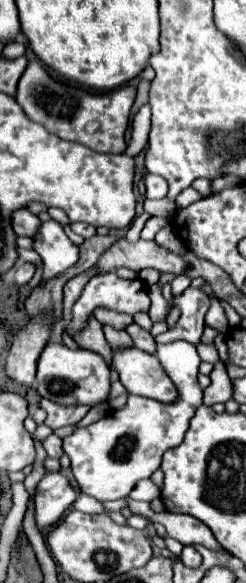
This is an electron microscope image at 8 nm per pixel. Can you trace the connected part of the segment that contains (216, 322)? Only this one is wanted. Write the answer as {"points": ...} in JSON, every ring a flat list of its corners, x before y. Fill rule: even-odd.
{"points":[[211,299,211,305,205,316,206,325,217,329,221,333,226,333,229,322,218,299]]}

